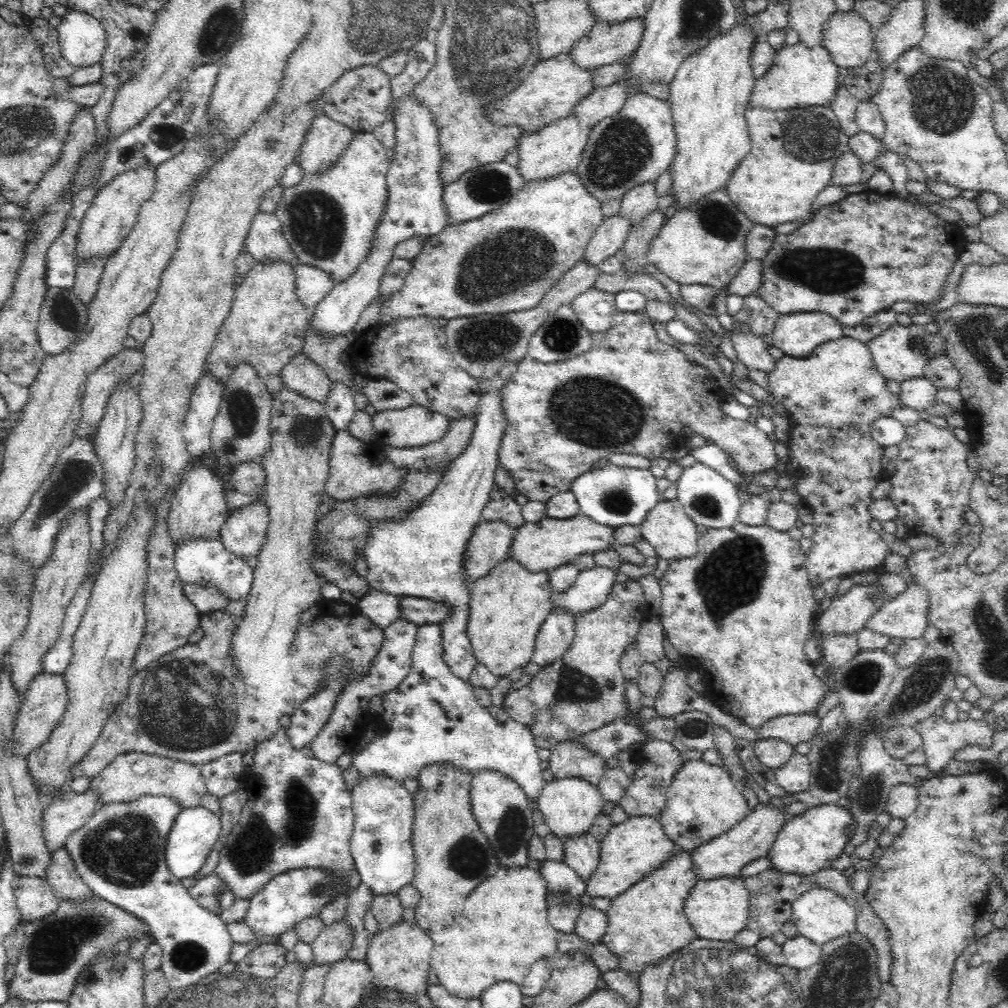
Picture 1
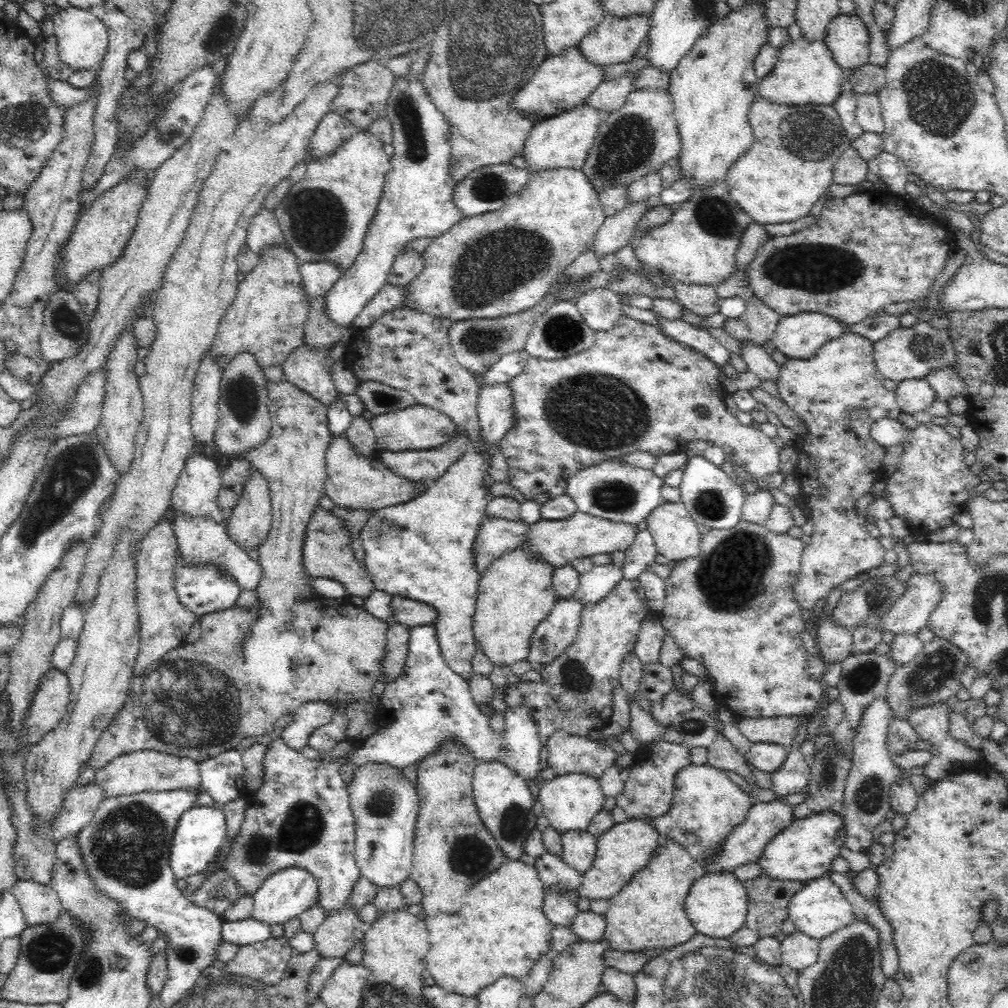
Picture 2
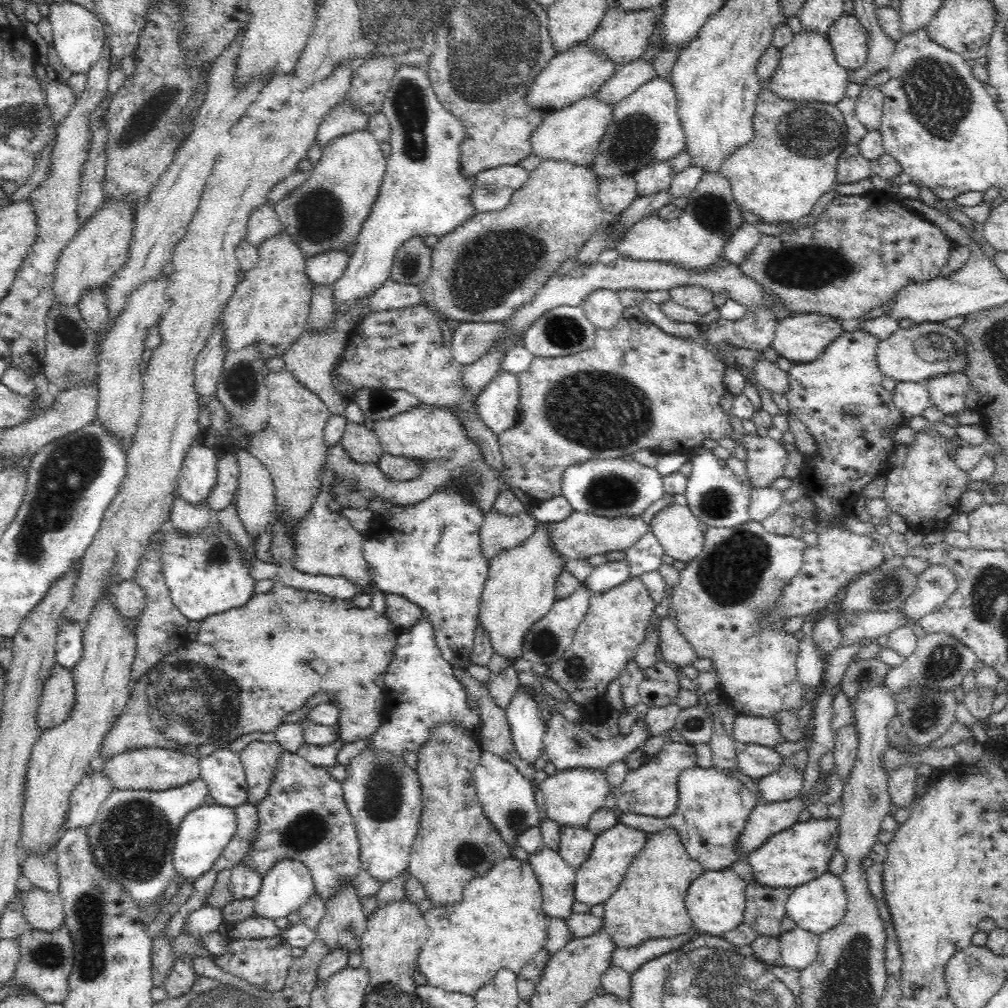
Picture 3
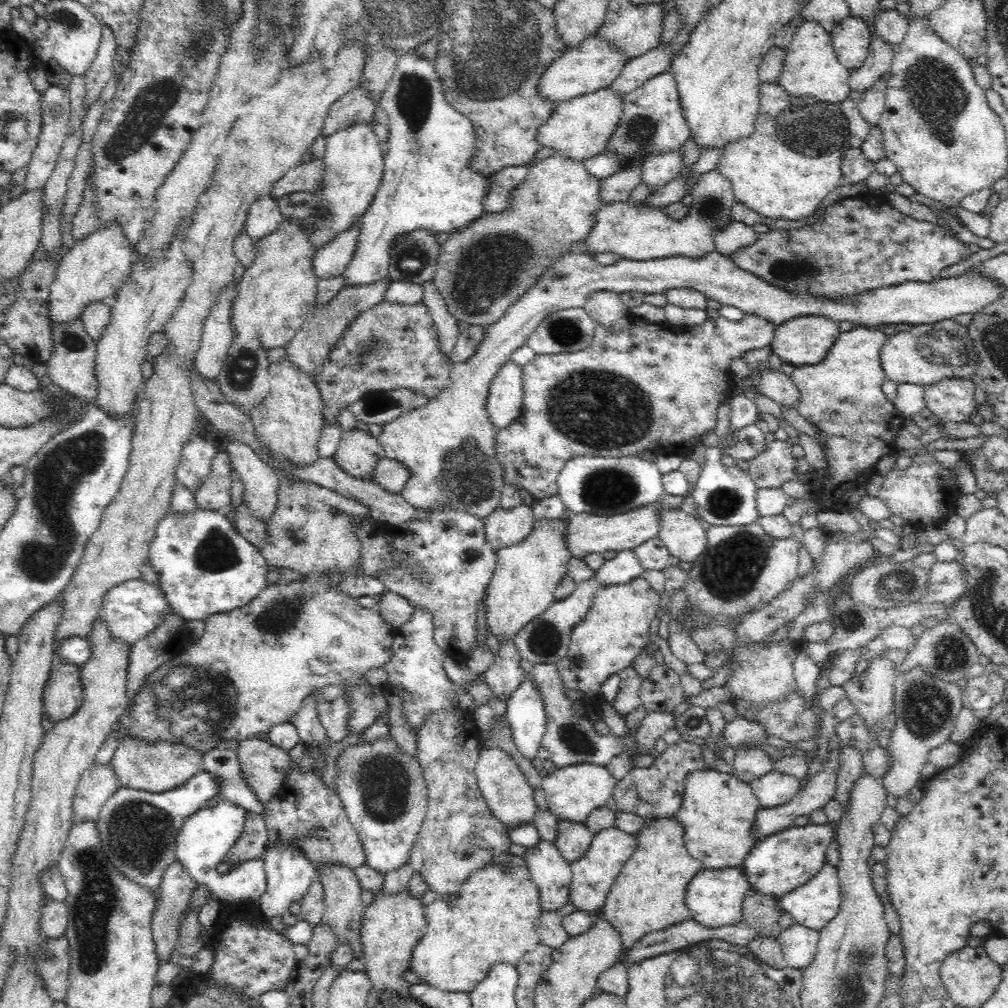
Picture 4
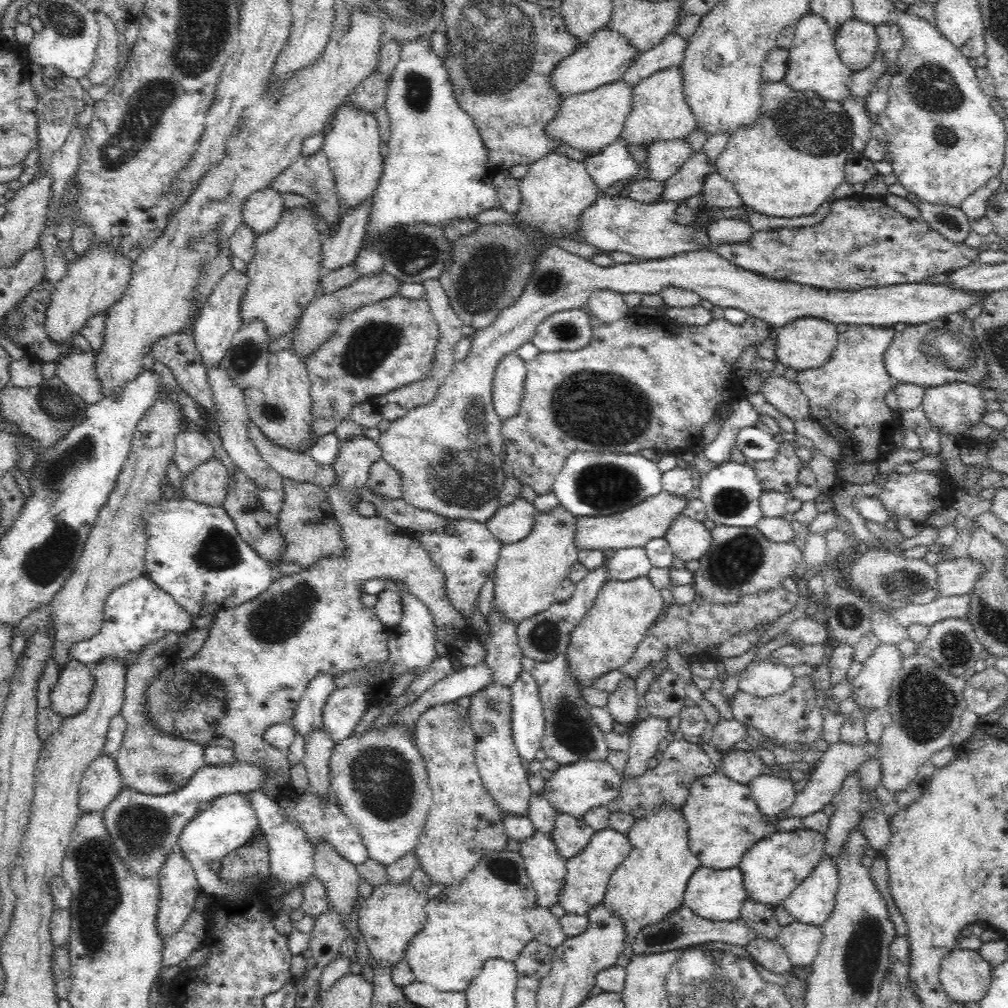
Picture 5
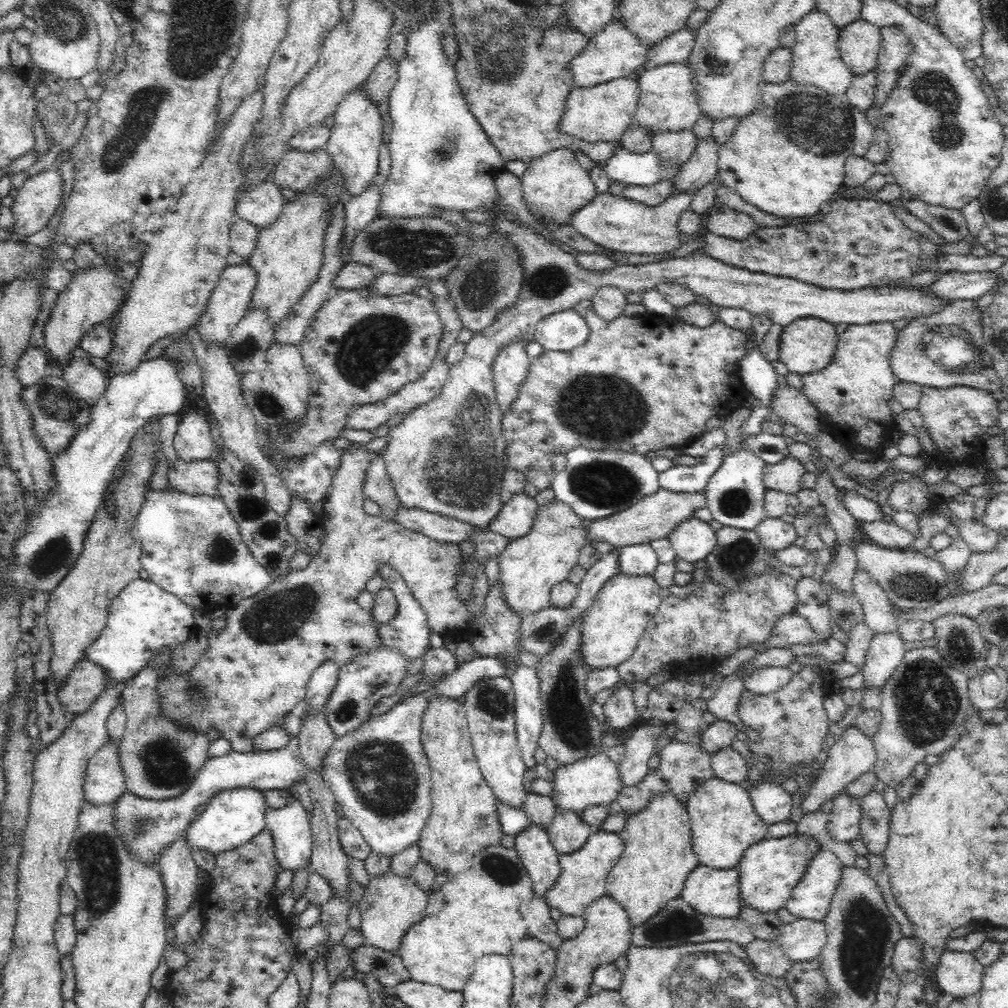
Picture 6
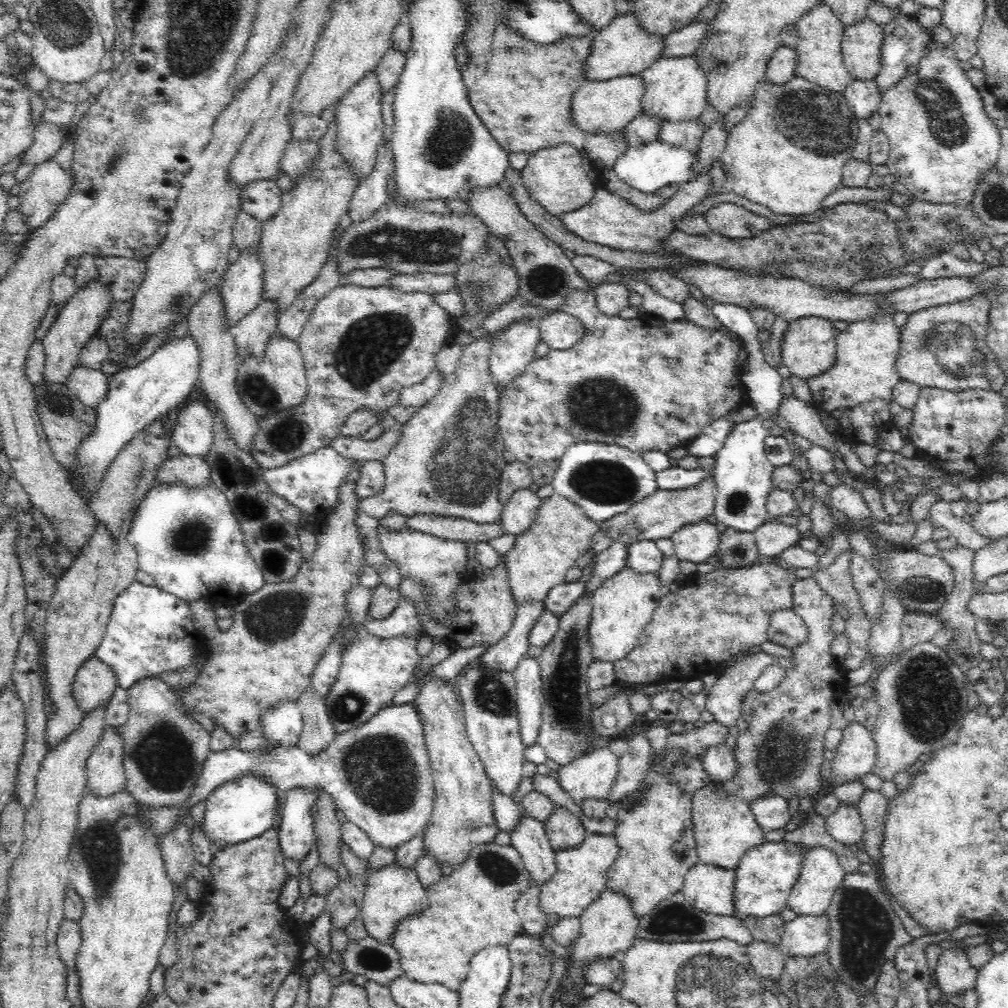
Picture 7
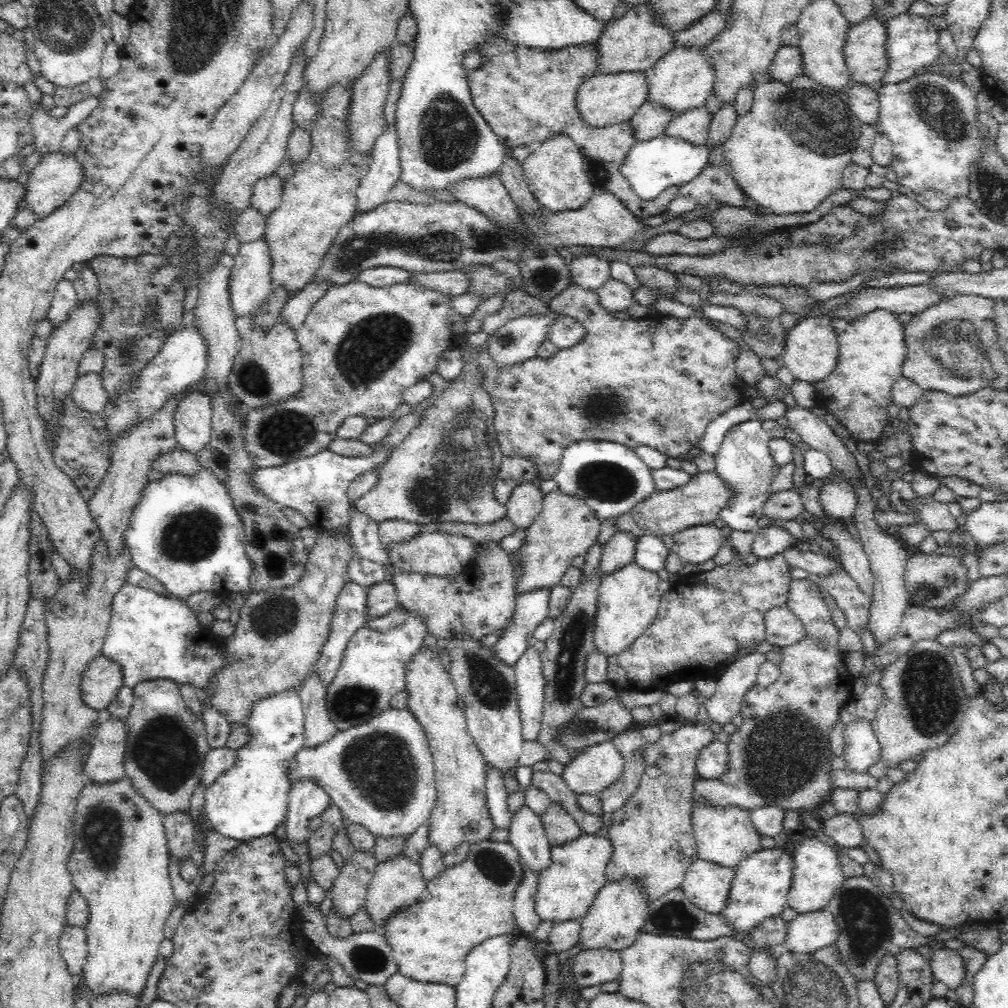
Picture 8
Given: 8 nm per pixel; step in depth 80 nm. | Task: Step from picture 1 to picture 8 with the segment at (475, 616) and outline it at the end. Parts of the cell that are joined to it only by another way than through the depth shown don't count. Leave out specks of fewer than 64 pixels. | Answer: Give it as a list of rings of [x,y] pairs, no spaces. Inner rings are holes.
[[[558,488],[543,497],[541,511],[534,522],[524,529],[524,540],[518,548],[523,570],[515,582],[517,593],[524,596],[528,592],[561,585],[566,570],[574,567],[574,558],[585,555],[596,543],[600,527],[601,520],[583,499],[562,494]]]

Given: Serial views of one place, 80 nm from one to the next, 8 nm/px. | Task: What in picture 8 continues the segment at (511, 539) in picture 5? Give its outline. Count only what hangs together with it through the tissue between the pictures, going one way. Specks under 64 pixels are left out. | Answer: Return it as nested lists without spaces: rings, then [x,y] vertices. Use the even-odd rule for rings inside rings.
[[[534,483],[518,485],[505,504],[506,519],[512,521],[514,530],[527,529],[541,511],[542,493]]]

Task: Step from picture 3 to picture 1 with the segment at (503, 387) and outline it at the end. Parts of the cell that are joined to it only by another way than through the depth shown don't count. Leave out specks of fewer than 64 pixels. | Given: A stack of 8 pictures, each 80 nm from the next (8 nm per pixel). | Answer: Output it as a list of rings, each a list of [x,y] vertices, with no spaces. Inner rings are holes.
[[[499,392],[482,394],[477,410],[476,426],[466,450],[451,462],[432,494],[415,509],[408,510],[400,521],[388,518],[388,521],[376,522],[363,550],[370,590],[379,590],[398,598],[415,597],[436,603],[446,602],[452,607],[453,613],[440,624],[443,657],[452,674],[465,681],[470,678],[476,659],[466,627],[471,589],[465,580],[464,548],[472,530],[481,521],[482,510],[491,501],[498,450],[506,426]]]

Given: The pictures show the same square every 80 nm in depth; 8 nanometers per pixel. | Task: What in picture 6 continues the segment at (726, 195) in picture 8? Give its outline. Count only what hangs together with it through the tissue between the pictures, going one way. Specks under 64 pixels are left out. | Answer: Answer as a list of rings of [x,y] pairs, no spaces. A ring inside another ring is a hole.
[[[689,191],[670,195],[658,206],[646,206],[610,192],[597,194],[586,206],[573,214],[570,224],[597,246],[616,253],[671,254],[684,244],[682,239],[687,238],[678,229],[678,218],[682,210],[689,208],[692,193]]]

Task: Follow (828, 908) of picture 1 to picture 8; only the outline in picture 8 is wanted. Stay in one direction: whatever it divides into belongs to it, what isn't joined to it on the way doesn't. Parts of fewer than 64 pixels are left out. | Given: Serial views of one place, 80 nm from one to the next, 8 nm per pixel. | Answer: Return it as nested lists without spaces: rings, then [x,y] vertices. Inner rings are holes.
[[[806,840],[794,850],[794,880],[787,896],[787,906],[800,914],[826,909],[832,895],[845,879],[837,852],[820,840]]]

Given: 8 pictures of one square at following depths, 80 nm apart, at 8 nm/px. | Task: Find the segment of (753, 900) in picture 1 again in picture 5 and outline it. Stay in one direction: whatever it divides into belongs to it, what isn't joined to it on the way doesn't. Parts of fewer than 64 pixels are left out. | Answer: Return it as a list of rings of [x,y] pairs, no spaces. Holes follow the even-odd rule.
[[[751,898],[743,902],[741,917],[760,937],[776,940],[781,930],[774,915],[774,907],[764,905],[763,902],[752,901]]]

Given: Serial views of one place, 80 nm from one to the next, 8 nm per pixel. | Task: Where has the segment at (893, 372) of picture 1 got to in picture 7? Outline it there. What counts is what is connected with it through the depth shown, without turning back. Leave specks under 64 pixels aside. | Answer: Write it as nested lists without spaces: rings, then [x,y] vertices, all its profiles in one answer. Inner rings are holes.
[[[981,295],[960,302],[946,303],[940,306],[916,310],[907,316],[906,324],[900,328],[900,346],[896,356],[896,371],[904,381],[916,383],[921,388],[933,388],[960,392],[966,389],[982,389],[1000,391],[1004,388],[1007,378],[996,365],[996,358],[988,349],[986,328],[988,326],[988,310],[991,302]]]

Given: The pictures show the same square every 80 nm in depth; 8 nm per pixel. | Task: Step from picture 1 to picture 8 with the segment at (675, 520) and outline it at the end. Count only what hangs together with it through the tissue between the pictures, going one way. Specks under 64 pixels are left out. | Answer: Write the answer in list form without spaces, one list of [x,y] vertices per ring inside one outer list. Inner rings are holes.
[[[710,524],[687,527],[672,535],[674,546],[672,550],[684,563],[702,564],[714,558],[724,542],[720,528]]]

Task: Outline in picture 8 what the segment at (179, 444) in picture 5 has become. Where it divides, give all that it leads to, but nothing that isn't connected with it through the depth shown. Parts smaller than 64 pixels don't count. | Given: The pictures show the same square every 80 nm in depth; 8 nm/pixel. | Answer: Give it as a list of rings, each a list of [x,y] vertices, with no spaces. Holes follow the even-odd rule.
[[[192,392],[178,406],[174,415],[177,445],[182,450],[196,454],[211,438],[211,397],[208,394]]]

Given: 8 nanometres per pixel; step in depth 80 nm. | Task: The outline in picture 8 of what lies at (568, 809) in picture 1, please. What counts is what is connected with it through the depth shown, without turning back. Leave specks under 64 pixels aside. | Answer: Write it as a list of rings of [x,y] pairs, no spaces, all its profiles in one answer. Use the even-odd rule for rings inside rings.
[[[612,740],[601,742],[574,755],[574,758],[564,765],[561,777],[575,796],[582,793],[600,796],[601,792],[614,784],[616,778],[623,773],[623,757],[612,744]]]

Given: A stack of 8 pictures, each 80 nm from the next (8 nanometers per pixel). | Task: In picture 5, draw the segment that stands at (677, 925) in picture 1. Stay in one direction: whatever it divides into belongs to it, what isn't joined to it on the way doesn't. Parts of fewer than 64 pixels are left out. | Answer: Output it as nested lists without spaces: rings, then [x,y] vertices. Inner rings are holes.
[[[670,805],[656,806],[652,813],[635,820],[627,832],[627,839],[632,846],[632,851],[624,861],[613,871],[609,878],[609,884],[603,900],[604,906],[611,910],[612,914],[618,915],[624,925],[623,952],[617,958],[616,964],[626,968],[629,959],[634,955],[632,943],[634,937],[647,926],[665,921],[665,918],[676,912],[683,904],[683,894],[687,888],[689,878],[701,867],[698,858],[691,854],[687,842],[687,823],[682,817],[680,810]]]

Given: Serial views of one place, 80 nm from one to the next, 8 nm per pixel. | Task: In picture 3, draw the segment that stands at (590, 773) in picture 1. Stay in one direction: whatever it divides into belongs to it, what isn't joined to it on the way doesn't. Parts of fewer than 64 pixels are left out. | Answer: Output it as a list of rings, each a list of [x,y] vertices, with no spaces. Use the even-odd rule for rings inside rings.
[[[552,710],[552,720],[547,725],[544,733],[543,746],[549,761],[554,764],[557,771],[566,769],[596,769],[604,772],[608,766],[616,761],[622,761],[628,752],[641,748],[650,738],[651,731],[647,728],[646,718],[636,720],[631,726],[631,731],[625,737],[618,735],[616,738],[597,739],[588,733],[584,727],[578,727],[565,720],[556,710]]]

